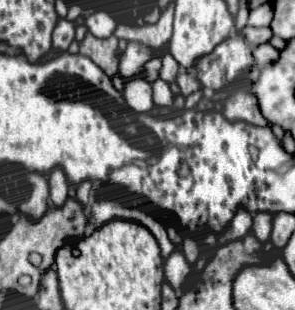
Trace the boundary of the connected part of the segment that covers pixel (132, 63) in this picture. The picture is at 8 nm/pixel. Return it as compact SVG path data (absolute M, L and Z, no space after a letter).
M129 41L125 51L119 55L119 75L123 79L131 79L135 75L143 75L145 71L145 63L151 61L153 57L157 57L157 53L141 43Z

